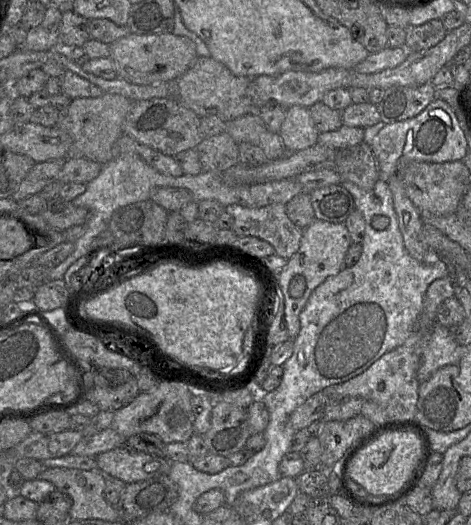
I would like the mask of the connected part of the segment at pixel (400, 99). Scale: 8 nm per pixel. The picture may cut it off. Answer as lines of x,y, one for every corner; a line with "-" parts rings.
432,83
420,86
391,86
383,90
377,105
382,122
403,121
421,113
435,98
436,87

